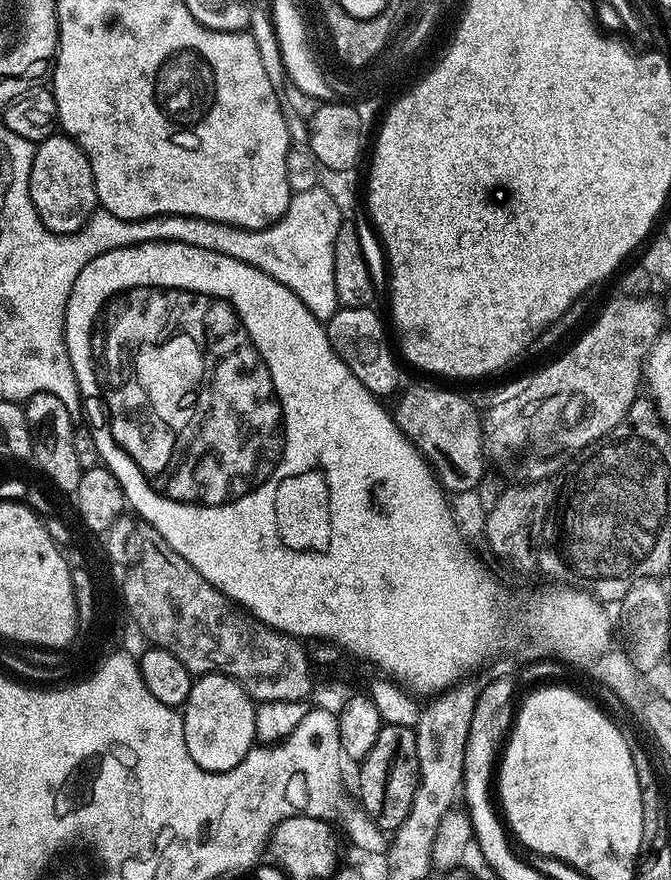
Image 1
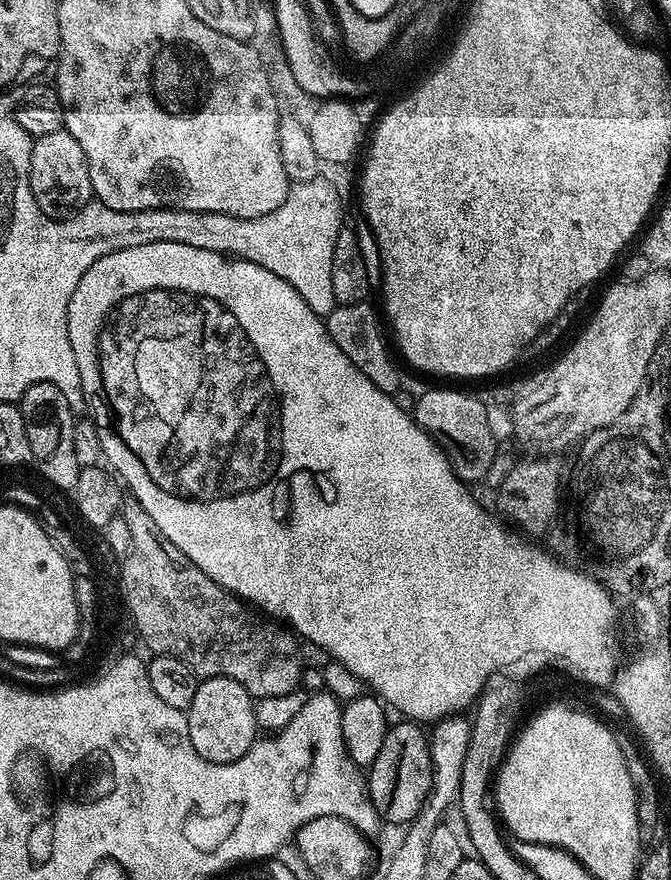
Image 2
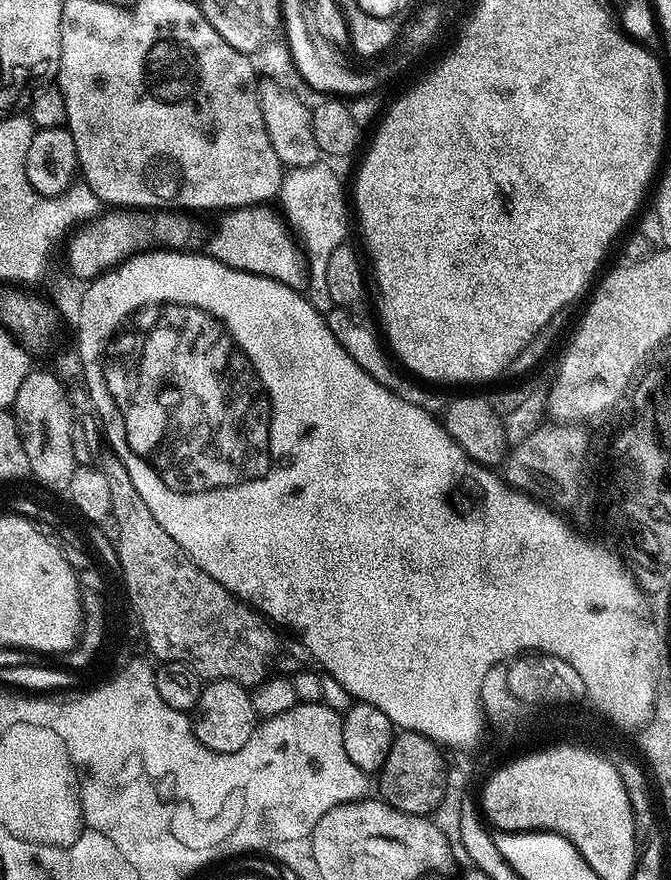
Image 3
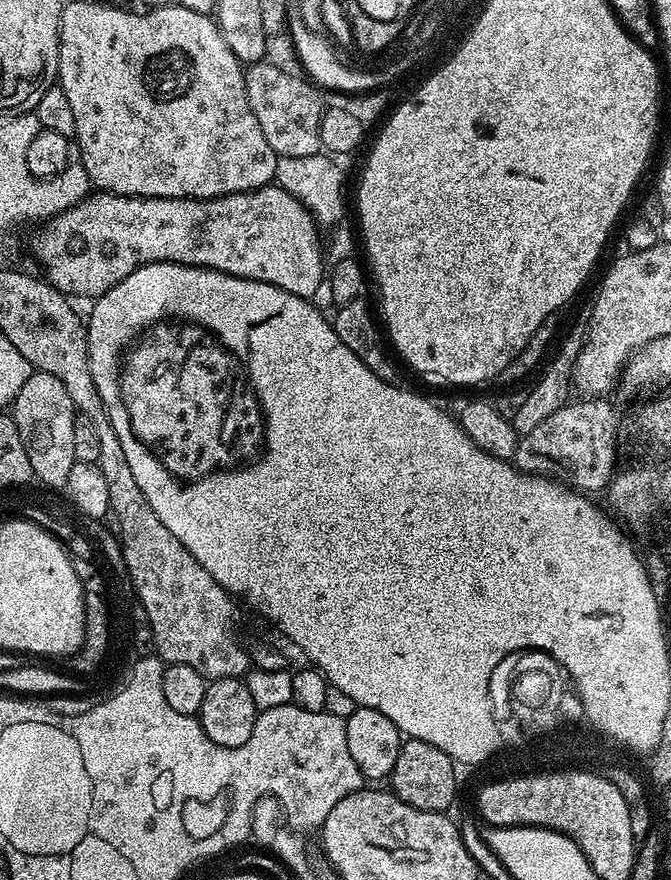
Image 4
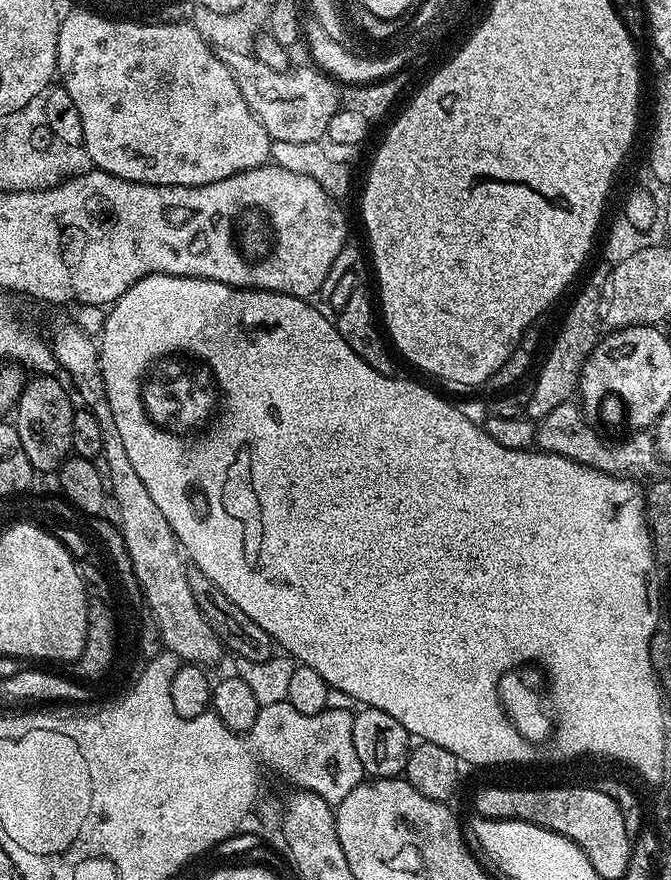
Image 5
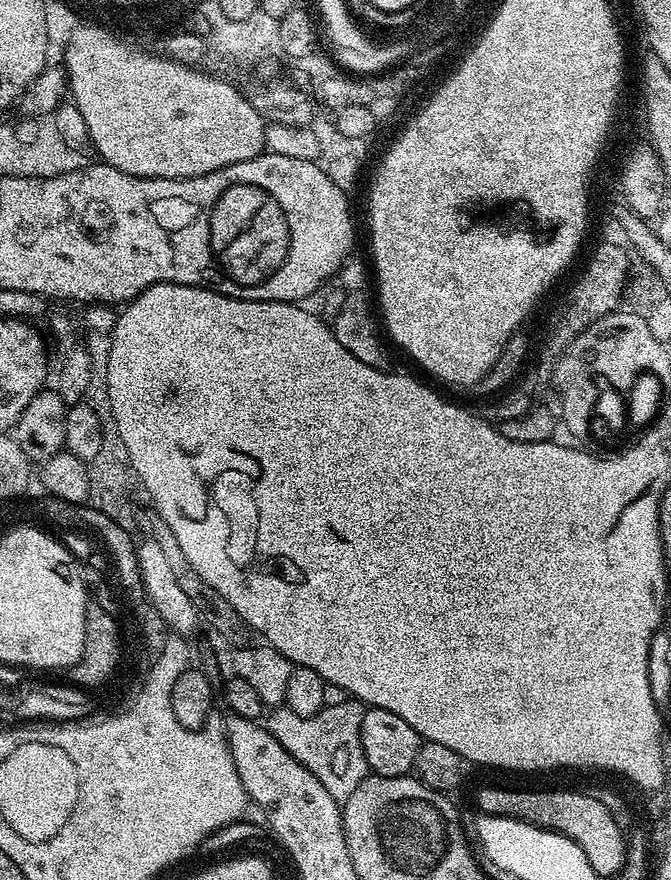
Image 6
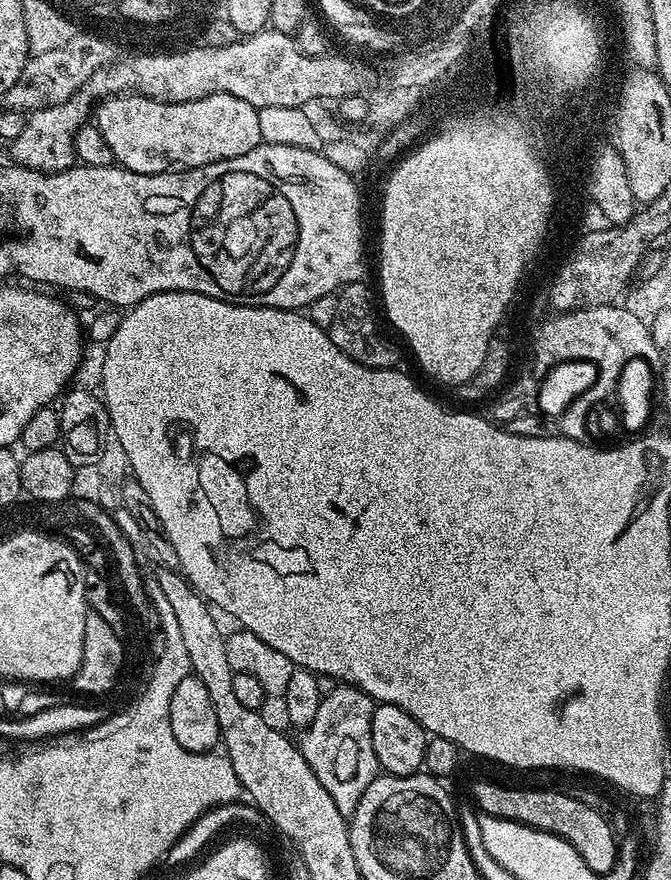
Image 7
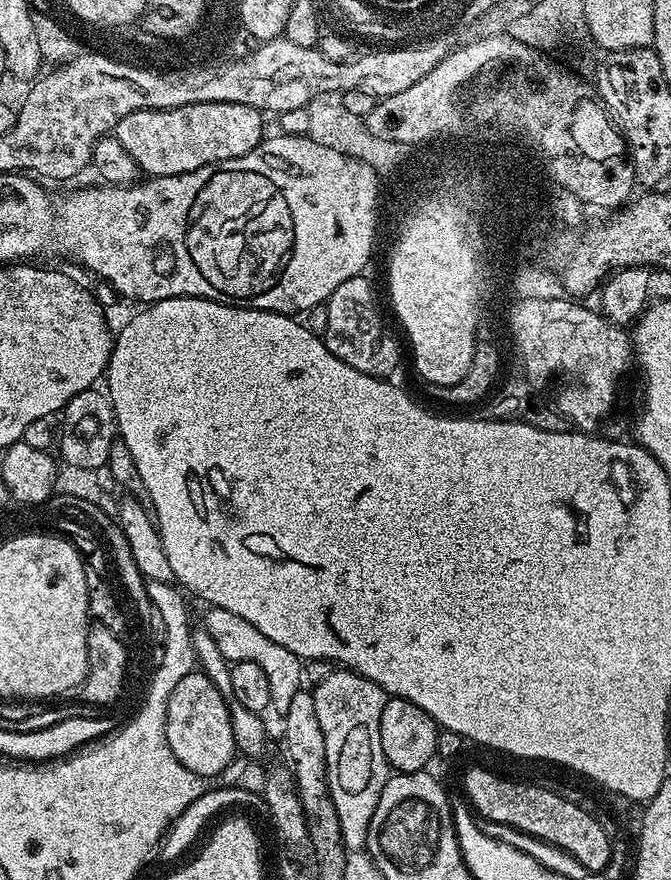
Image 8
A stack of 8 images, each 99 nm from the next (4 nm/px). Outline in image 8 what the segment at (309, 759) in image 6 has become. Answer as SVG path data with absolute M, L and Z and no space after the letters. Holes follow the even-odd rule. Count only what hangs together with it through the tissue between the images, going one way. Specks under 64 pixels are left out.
M355 670L336 671L340 672L330 673L317 688L311 689L311 693L318 726L322 726L328 793L338 814L340 843L352 852L363 849L368 843L370 818L374 818L374 806L378 806L378 798L390 775L380 737L386 693Z

